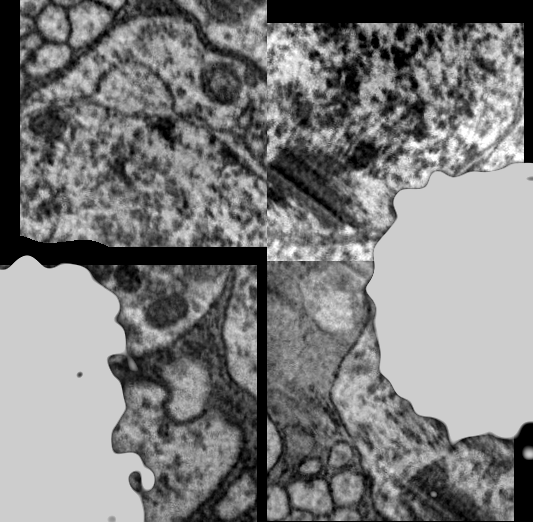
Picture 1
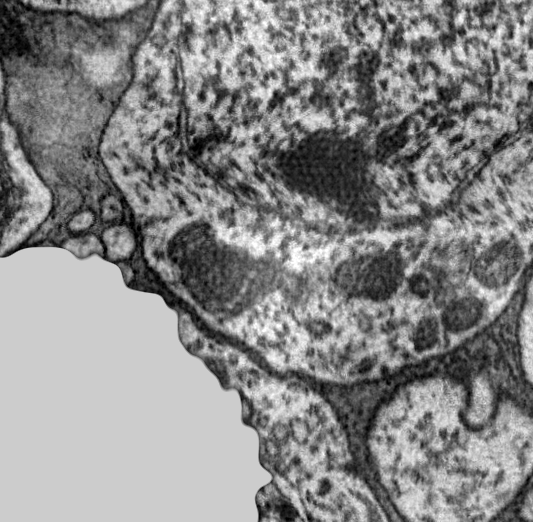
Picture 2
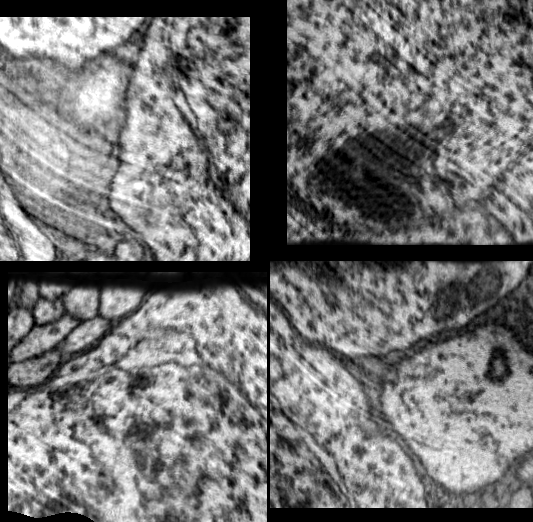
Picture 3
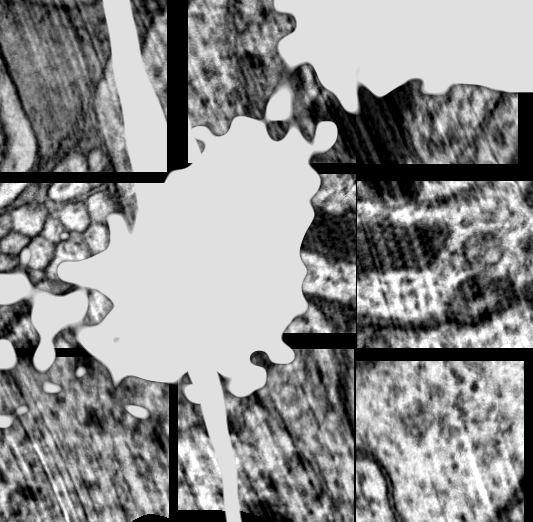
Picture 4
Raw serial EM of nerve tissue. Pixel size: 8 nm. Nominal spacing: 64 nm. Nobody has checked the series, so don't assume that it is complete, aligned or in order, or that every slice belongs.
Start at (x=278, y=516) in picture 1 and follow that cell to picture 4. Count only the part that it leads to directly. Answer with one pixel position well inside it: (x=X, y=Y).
(x=29, y=219)

